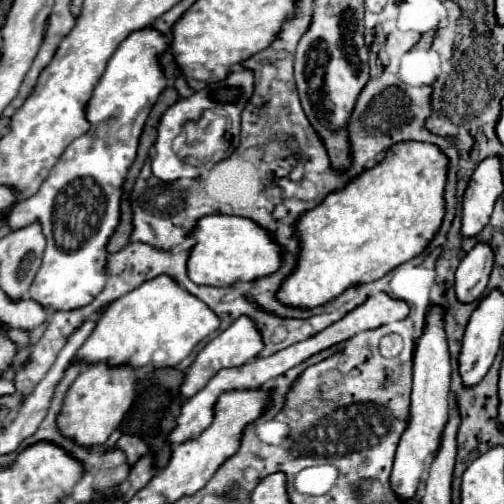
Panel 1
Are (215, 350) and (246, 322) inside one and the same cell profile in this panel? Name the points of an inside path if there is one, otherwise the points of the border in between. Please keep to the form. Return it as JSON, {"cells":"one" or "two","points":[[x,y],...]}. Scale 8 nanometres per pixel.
{"cells":"one","points":[[235,343]]}

